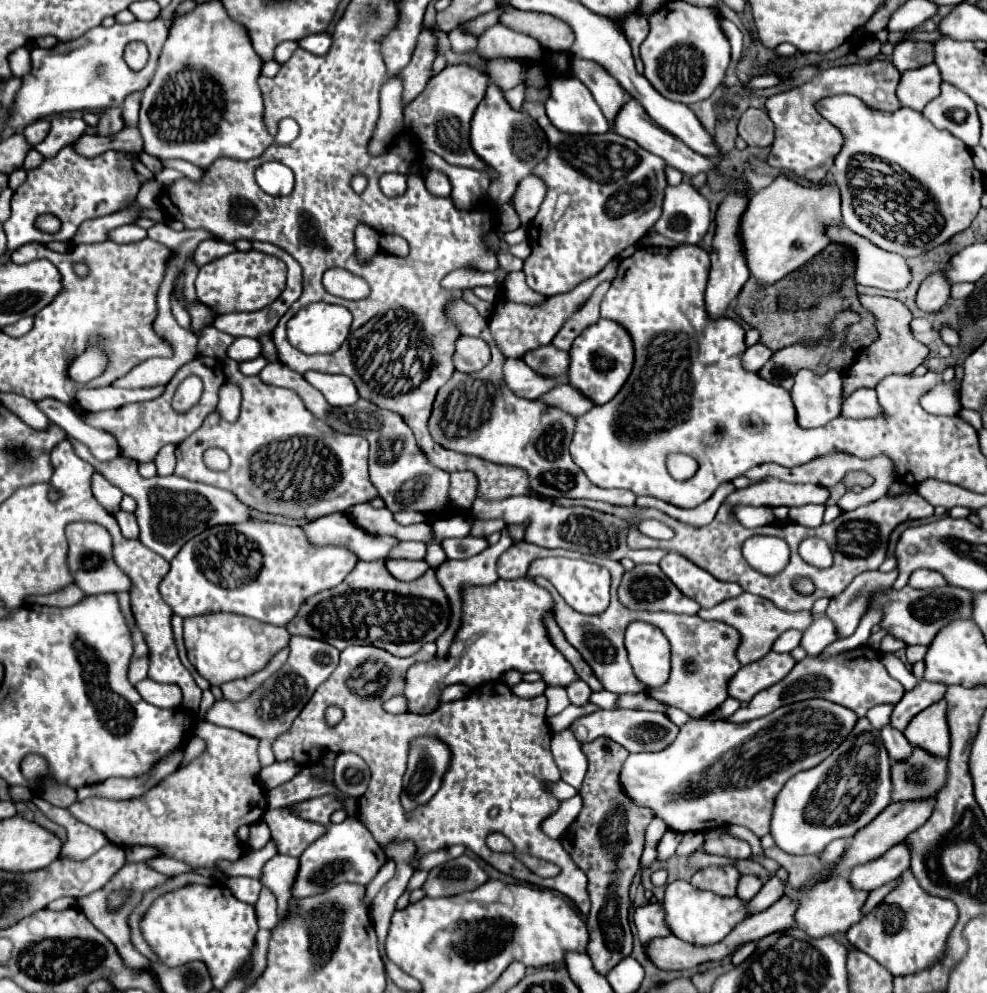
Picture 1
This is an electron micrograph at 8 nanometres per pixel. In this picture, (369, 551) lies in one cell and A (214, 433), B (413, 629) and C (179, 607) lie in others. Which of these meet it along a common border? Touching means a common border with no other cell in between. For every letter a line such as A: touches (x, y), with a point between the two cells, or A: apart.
A: touches (328, 514)
B: touches (372, 560)
C: touches (328, 544)

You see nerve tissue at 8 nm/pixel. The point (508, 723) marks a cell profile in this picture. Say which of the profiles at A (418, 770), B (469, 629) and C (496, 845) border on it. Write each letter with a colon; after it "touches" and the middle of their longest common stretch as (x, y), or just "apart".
A: touches (406, 770)
B: touches (409, 667)
C: touches (502, 835)

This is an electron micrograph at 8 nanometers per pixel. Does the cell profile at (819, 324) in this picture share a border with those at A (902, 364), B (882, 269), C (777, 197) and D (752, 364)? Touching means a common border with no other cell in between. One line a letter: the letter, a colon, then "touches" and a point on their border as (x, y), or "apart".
A: touches (875, 322)
B: touches (855, 258)
C: touches (790, 272)
D: touches (767, 345)

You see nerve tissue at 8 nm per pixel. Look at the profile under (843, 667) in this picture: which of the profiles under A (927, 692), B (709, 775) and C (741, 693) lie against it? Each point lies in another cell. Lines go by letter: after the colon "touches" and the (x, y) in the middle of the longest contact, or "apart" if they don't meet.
A: touches (900, 698)
B: touches (795, 703)
C: touches (775, 683)

